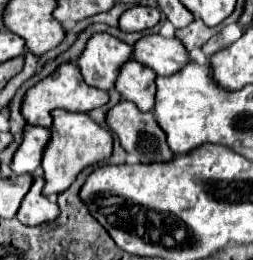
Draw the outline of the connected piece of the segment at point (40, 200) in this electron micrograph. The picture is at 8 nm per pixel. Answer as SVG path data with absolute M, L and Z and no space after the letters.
M35 174L33 176L33 186L27 192L27 196L21 202L21 208L17 212L17 218L21 224L27 226L37 226L43 222L51 222L59 216L59 206L51 202L47 196L43 196L43 176Z

